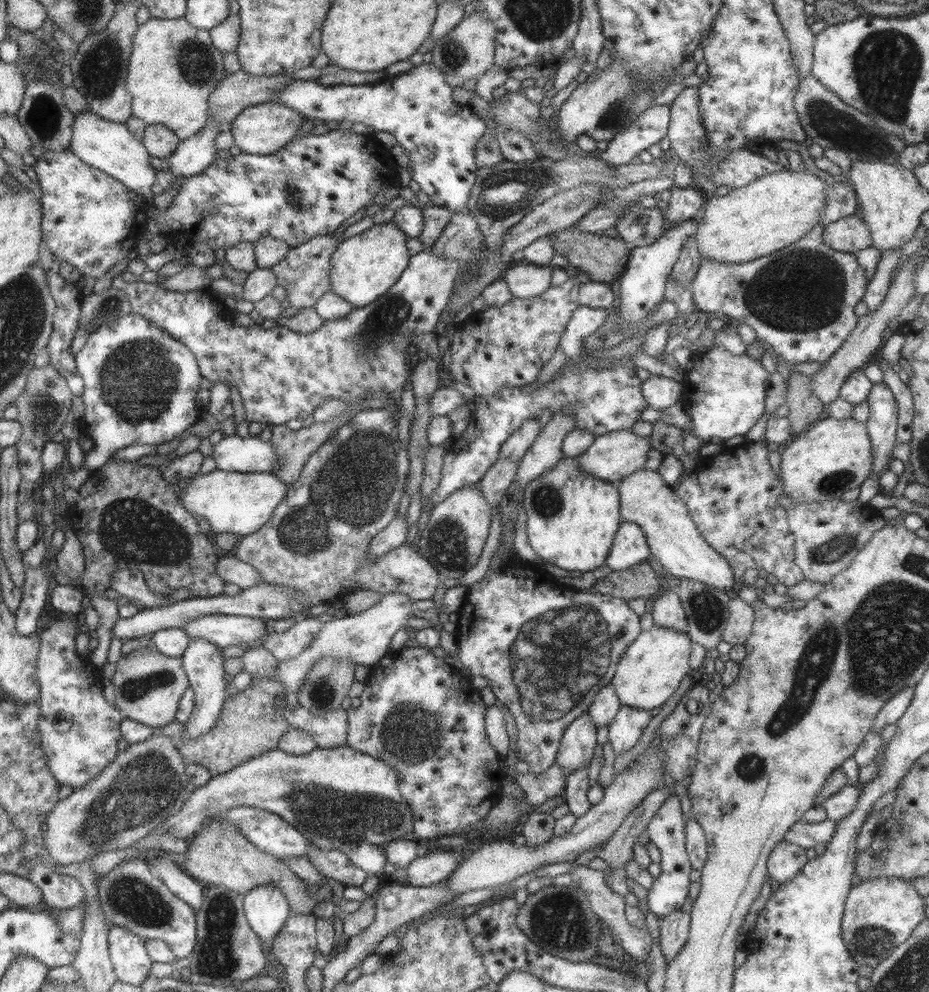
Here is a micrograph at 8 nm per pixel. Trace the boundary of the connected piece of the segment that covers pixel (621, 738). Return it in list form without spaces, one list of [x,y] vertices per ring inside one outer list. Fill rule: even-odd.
[[[620,705],[616,715],[607,725],[608,741],[615,755],[635,746],[651,717],[648,710]]]

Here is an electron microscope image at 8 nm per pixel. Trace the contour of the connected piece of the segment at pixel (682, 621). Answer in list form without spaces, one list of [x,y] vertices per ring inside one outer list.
[[[664,589],[653,598],[651,616],[655,625],[686,632],[687,623],[675,589]]]

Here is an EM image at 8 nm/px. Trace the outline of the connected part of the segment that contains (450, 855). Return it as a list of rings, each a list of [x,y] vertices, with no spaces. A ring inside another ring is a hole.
[[[445,847],[428,851],[425,856],[415,858],[413,862],[405,868],[407,872],[407,885],[425,887],[445,881],[451,872],[460,863],[461,854],[455,854]]]

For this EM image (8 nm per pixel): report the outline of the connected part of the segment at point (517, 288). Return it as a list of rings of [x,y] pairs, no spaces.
[[[522,260],[519,262],[513,262],[509,267],[507,267],[501,278],[503,278],[507,283],[509,292],[513,297],[523,299],[543,294],[543,292],[550,287],[549,278],[551,278],[551,272],[551,266],[542,267]]]

